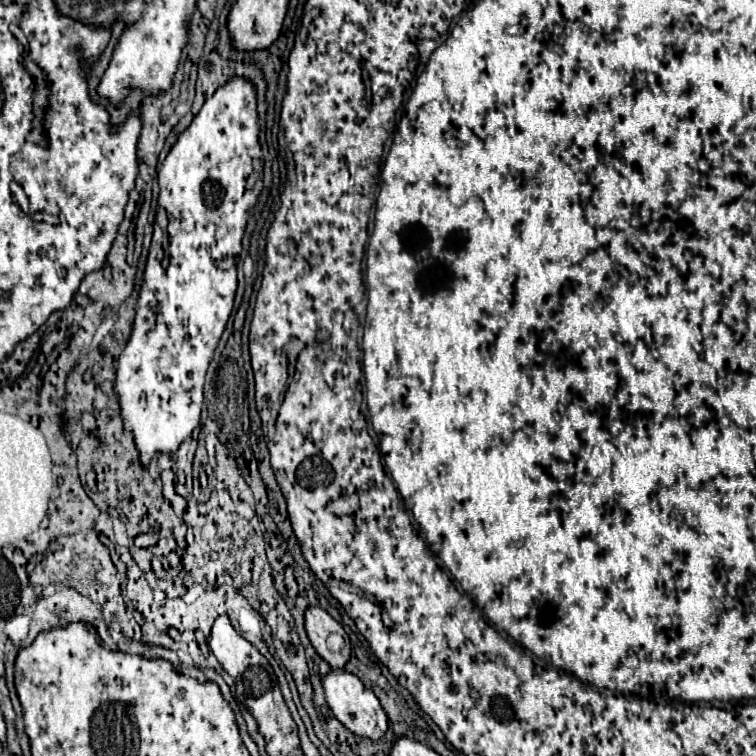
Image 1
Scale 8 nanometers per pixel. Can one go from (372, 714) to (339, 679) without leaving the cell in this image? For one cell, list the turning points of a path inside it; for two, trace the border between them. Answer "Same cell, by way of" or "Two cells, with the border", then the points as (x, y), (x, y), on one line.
Same cell, by way of (352, 692)

